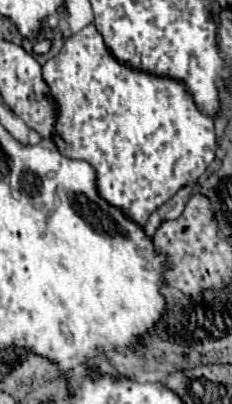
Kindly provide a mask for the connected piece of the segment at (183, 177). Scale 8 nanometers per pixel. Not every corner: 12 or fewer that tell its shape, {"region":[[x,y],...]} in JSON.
{"region":[[93,24],[45,62],[63,156],[137,226],[215,158],[187,84]]}

